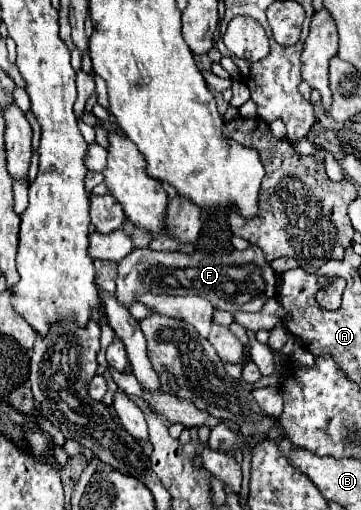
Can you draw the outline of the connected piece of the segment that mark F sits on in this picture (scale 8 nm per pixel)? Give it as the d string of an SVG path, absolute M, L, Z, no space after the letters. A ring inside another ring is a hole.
M250 246L244 252L156 252L150 248L132 250L122 262L118 262L118 290L116 298L124 308L138 302L142 294L166 294L166 296L188 296L196 294L208 298L214 308L234 312L260 312L264 304L276 294L276 274L266 262L258 246ZM232 282L236 290L232 290Z

